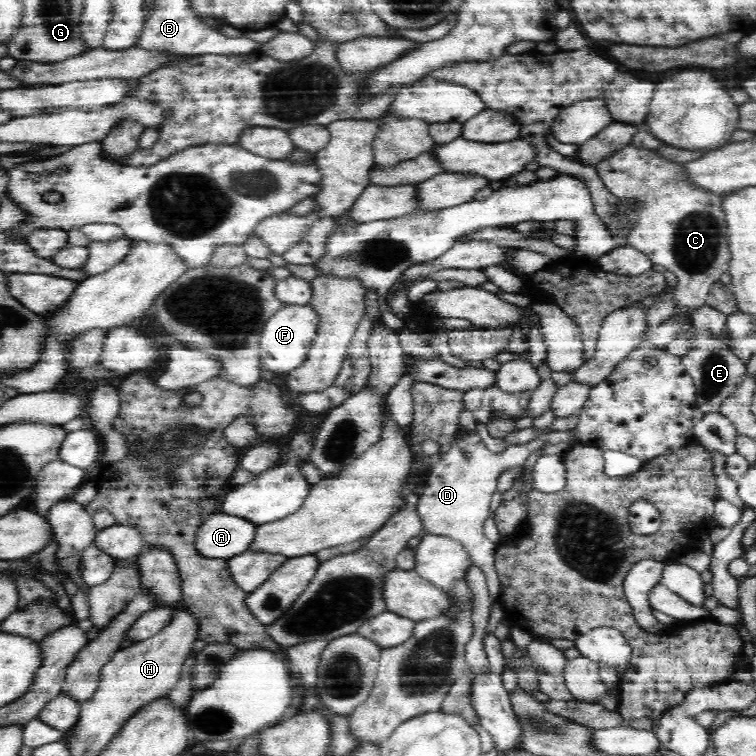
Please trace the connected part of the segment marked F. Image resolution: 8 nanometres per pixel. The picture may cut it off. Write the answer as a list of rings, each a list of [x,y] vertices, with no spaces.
[[[286,304],[273,314],[264,325],[260,337],[260,358],[262,369],[285,374],[306,358],[310,345],[316,336],[319,316],[309,304]]]

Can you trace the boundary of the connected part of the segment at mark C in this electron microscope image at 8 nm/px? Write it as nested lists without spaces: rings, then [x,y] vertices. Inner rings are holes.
[[[628,144],[594,167],[616,200],[641,200],[640,208],[636,210],[636,226],[626,236],[627,244],[646,254],[654,265],[663,266],[677,276],[673,292],[676,308],[670,319],[678,319],[680,329],[691,326],[690,314],[705,305],[712,285],[729,270],[732,261],[724,198],[686,183],[682,166],[684,164]]]

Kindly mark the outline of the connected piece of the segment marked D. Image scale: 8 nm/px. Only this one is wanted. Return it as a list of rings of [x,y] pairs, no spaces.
[[[462,428],[454,434],[450,450],[444,455],[438,455],[438,462],[432,466],[428,478],[425,478],[424,490],[417,504],[418,515],[424,525],[423,531],[446,535],[460,542],[468,551],[472,564],[484,571],[488,591],[494,601],[498,601],[501,590],[495,569],[495,556],[499,544],[490,541],[484,535],[483,526],[490,518],[490,502],[496,490],[496,480],[508,468],[524,465],[528,456],[532,456],[536,450],[542,450],[548,444],[558,442],[577,442],[577,438],[571,430],[548,431],[526,444],[508,445],[503,453],[494,454],[486,449],[477,433],[467,433]]]

